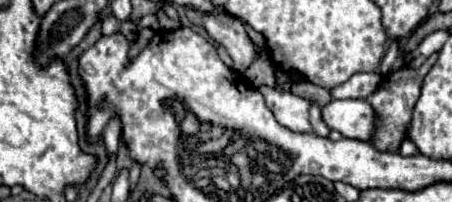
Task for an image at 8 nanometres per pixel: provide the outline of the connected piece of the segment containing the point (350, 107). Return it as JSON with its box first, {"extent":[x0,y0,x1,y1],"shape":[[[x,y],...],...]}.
{"extent":[323,99,377,141],"shape":[[[333,99],[323,107],[323,121],[329,129],[339,131],[343,137],[371,141],[377,115],[365,99]]]}

